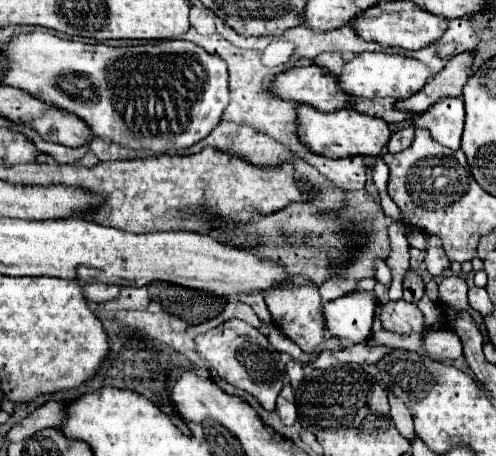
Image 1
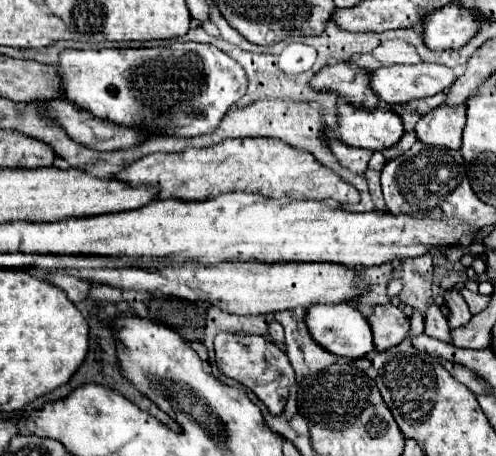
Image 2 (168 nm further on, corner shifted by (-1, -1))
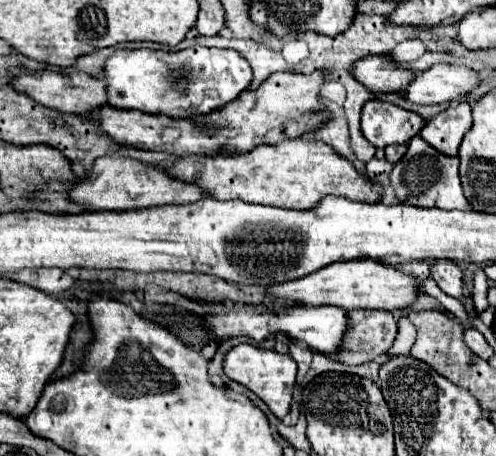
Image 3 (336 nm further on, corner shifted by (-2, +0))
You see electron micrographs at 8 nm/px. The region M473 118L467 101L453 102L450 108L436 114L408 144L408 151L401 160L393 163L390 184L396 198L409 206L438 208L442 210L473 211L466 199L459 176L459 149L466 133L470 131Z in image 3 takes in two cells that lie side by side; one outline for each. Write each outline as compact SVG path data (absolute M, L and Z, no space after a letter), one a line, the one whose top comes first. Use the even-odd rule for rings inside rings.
M467 101L453 102L444 112L425 120L419 135L442 154L458 157L460 144L470 131L472 122L470 104Z
M420 135L414 136L407 144L408 151L401 160L393 163L390 173L390 184L401 204L420 208L473 211L460 181L459 157L442 154L441 151L430 146L429 142L425 142Z

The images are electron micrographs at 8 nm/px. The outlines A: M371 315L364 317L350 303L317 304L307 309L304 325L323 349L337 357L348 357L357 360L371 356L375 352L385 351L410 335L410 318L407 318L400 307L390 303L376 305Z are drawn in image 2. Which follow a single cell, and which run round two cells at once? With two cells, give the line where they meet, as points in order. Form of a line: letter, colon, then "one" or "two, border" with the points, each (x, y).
A: two, border (366, 317), (371, 334), (375, 351)

